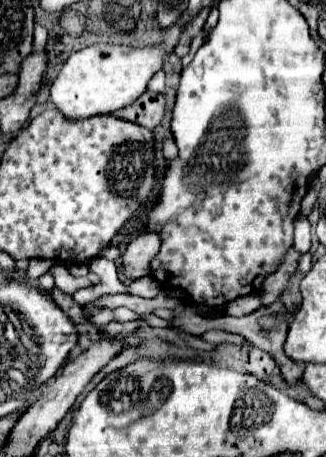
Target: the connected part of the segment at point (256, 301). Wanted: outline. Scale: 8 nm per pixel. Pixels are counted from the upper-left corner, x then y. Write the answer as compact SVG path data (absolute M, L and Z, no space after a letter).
M245 295L245 297L239 297L235 301L231 301L227 307L225 307L225 313L227 315L235 315L235 317L243 317L247 313L253 313L261 307L261 299L259 295Z

